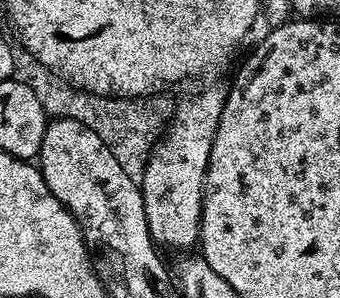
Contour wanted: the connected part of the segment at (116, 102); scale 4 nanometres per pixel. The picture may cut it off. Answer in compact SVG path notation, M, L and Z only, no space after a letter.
M170 87L155 88L155 91L141 91L128 95L116 95L111 92L88 91L86 89L72 89L69 106L72 117L78 118L111 148L115 160L123 164L123 172L140 176L149 162L149 155L153 153L162 137L163 131L173 117L175 101L171 96Z

